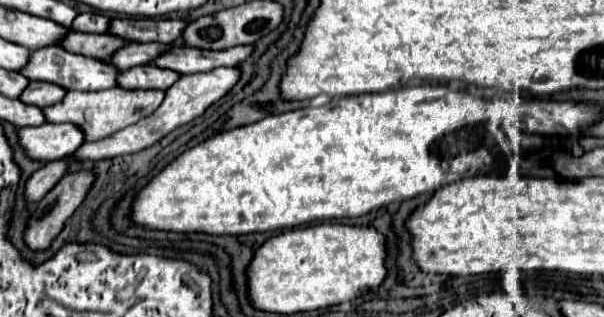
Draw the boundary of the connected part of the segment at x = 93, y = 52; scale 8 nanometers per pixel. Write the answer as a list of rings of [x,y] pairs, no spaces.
[[[71,31],[61,43],[61,47],[71,53],[79,53],[95,59],[111,59],[115,51],[127,45],[131,45],[131,41],[123,41],[123,37],[111,37],[111,33],[89,35],[89,33],[77,33],[77,31]]]

